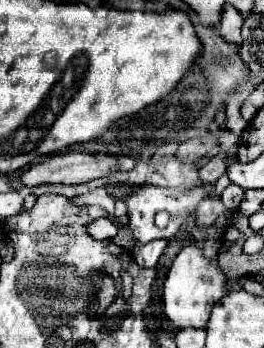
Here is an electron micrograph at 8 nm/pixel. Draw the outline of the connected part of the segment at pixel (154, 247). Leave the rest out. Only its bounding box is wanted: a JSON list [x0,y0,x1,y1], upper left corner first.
[135,239,167,267]

